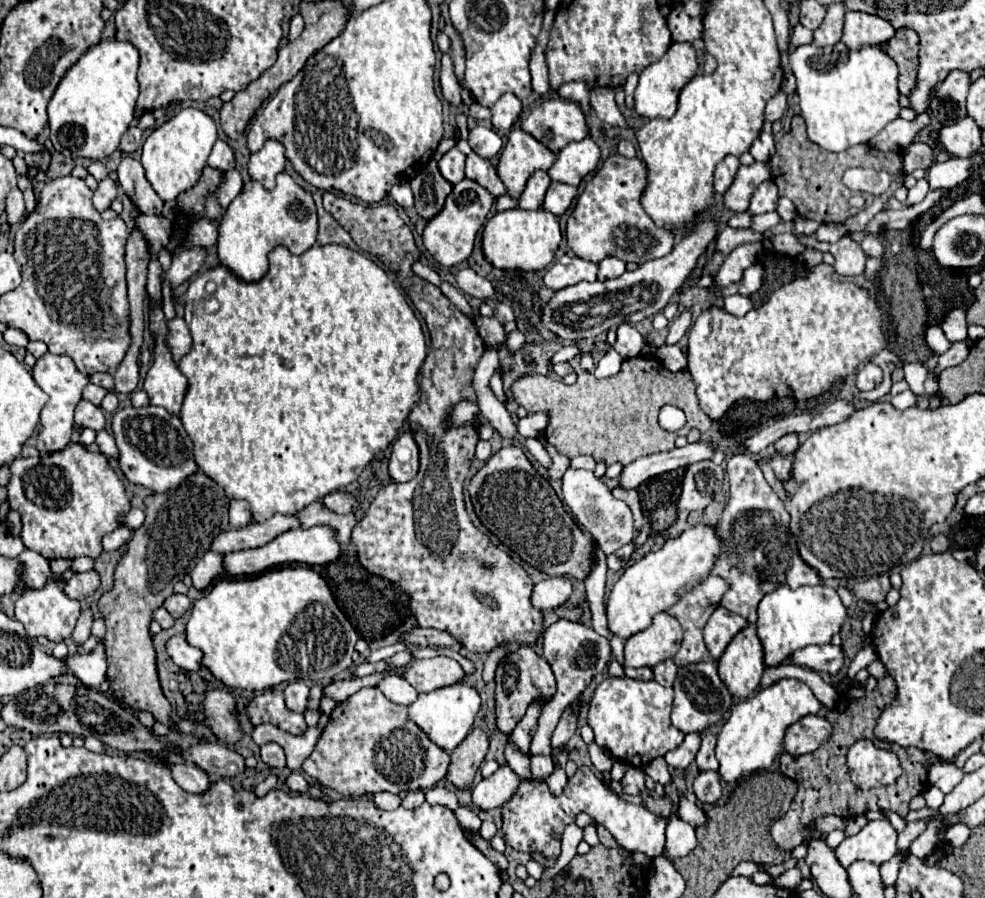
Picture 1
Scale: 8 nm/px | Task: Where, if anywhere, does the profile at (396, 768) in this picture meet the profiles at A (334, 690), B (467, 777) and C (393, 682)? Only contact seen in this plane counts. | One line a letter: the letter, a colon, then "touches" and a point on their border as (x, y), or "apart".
A: touches (355, 692)
B: touches (448, 764)
C: touches (390, 699)

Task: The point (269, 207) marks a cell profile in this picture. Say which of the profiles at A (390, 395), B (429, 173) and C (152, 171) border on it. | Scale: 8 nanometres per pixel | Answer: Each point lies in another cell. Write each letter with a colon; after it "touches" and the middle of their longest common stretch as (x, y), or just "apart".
A: touches (268, 262)
B: apart
C: apart

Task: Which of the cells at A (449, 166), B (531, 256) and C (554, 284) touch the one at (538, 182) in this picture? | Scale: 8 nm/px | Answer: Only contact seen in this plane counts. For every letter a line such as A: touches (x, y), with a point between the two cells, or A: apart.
A: apart
B: touches (527, 209)
C: apart

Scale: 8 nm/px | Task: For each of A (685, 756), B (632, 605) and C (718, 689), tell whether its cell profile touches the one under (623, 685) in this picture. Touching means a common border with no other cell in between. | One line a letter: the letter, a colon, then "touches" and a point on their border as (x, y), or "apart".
A: touches (676, 747)
B: apart
C: touches (670, 715)

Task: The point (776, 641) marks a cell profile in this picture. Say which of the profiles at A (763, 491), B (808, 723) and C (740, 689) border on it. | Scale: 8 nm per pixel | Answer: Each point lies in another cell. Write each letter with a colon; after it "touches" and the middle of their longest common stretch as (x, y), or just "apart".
A: touches (777, 587)
B: apart
C: touches (761, 645)

